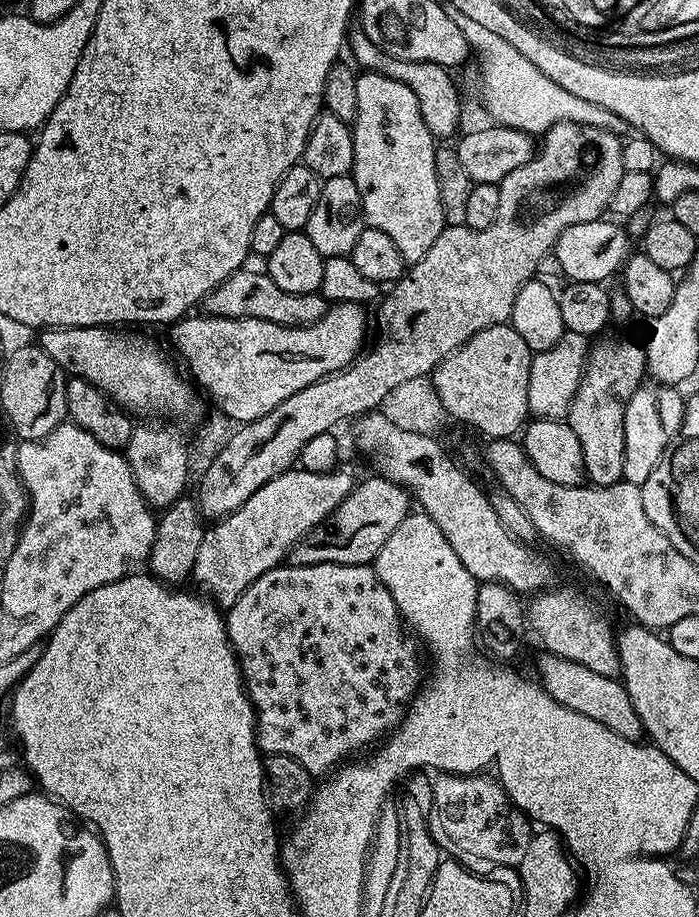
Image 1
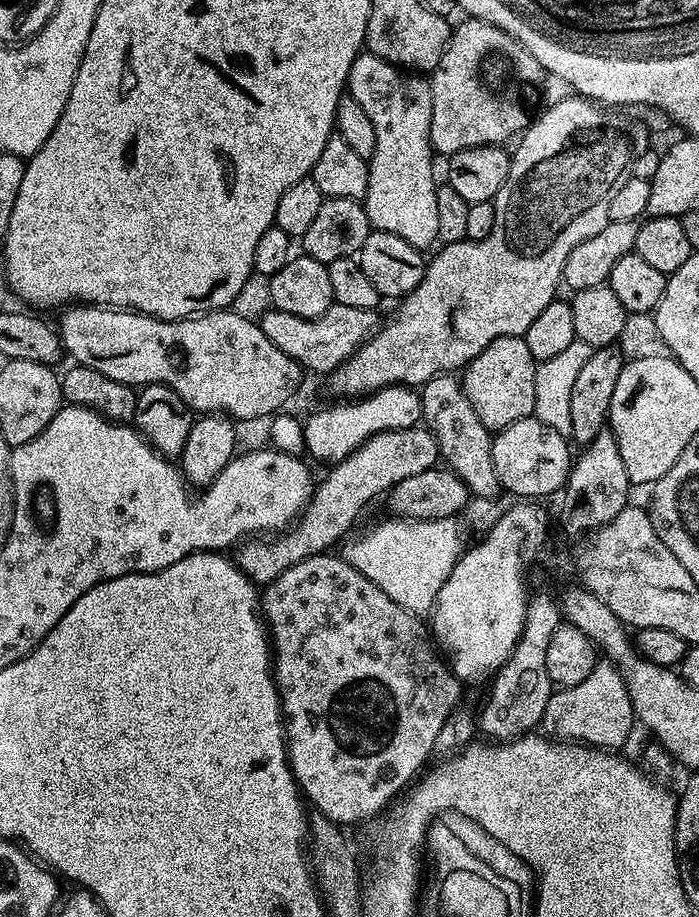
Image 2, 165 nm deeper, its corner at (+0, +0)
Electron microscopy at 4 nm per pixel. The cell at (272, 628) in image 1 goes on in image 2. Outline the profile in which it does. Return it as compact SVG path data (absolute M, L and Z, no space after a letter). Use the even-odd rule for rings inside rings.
M332 554L311 556L290 566L282 574L278 574L278 578L274 578L271 584L263 589L262 615L270 629L274 675L276 686L280 689L280 705L284 708L288 761L292 765L292 775L296 777L301 793L307 801L317 807L319 815L326 817L327 820L333 820L335 824L347 826L347 824L360 824L363 820L378 815L400 791L403 793L421 775L428 755L436 752L436 739L442 731L442 726L445 725L451 712L462 704L460 698L462 684L452 673L445 657L438 651L430 635L429 625L425 621L423 624L420 621L423 619L417 613L411 612L409 608L398 606L394 598L390 598L381 588L374 586L370 578L366 578L339 555L328 555Z

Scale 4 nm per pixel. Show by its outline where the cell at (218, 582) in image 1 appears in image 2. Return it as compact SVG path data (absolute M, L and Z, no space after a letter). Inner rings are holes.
M427 427L399 428L389 432L379 432L351 452L346 459L333 463L324 481L315 485L308 507L300 514L291 530L281 531L271 538L249 538L239 545L240 553L234 556L240 569L258 586L271 584L278 574L290 566L311 556L319 556L335 540L343 541L352 523L360 516L360 511L371 500L376 500L391 492L398 482L414 478L426 470L437 467L441 459L440 446L434 434Z

